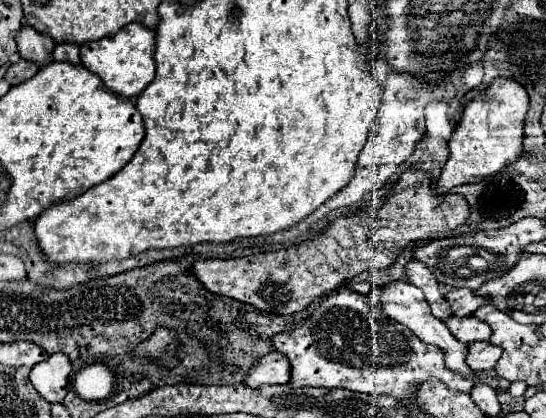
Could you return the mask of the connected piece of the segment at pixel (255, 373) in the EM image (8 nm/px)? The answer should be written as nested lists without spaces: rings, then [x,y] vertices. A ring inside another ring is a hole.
[[[272,352],[260,358],[260,362],[254,368],[250,368],[250,374],[246,376],[246,384],[252,388],[258,388],[262,384],[288,384],[290,374],[292,374],[292,366],[288,358],[280,352]]]

